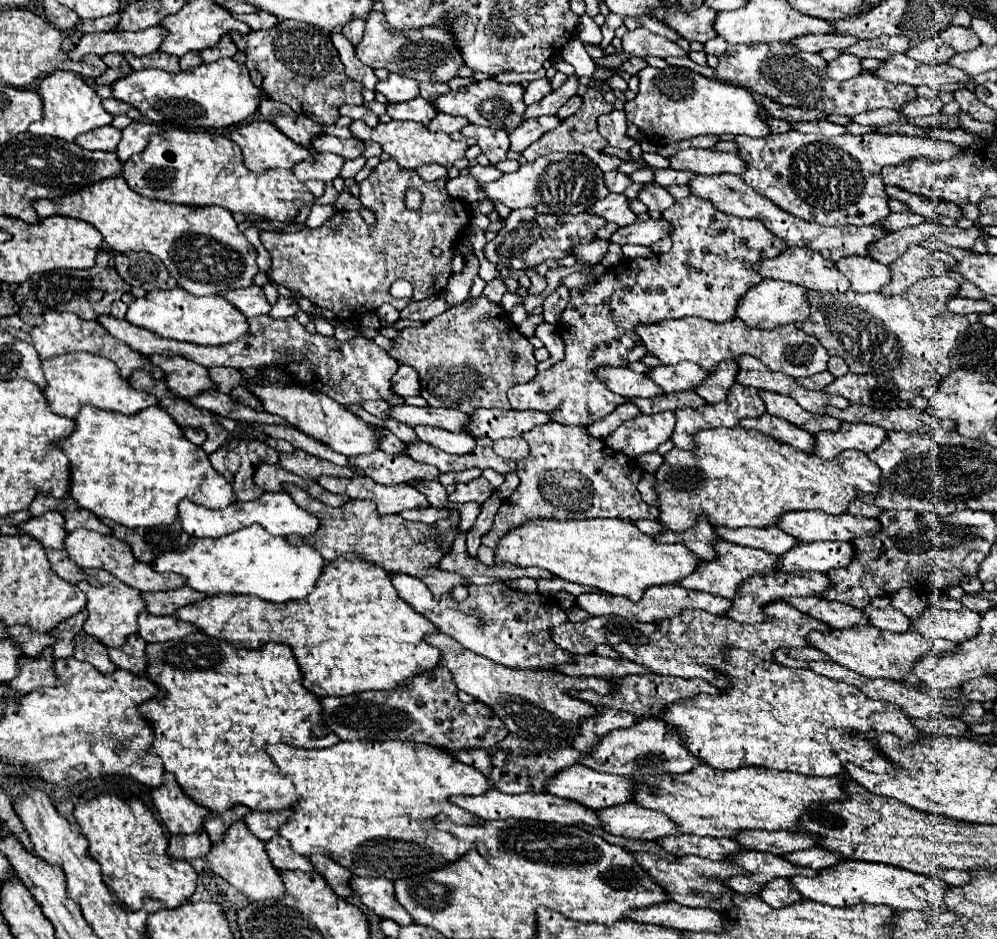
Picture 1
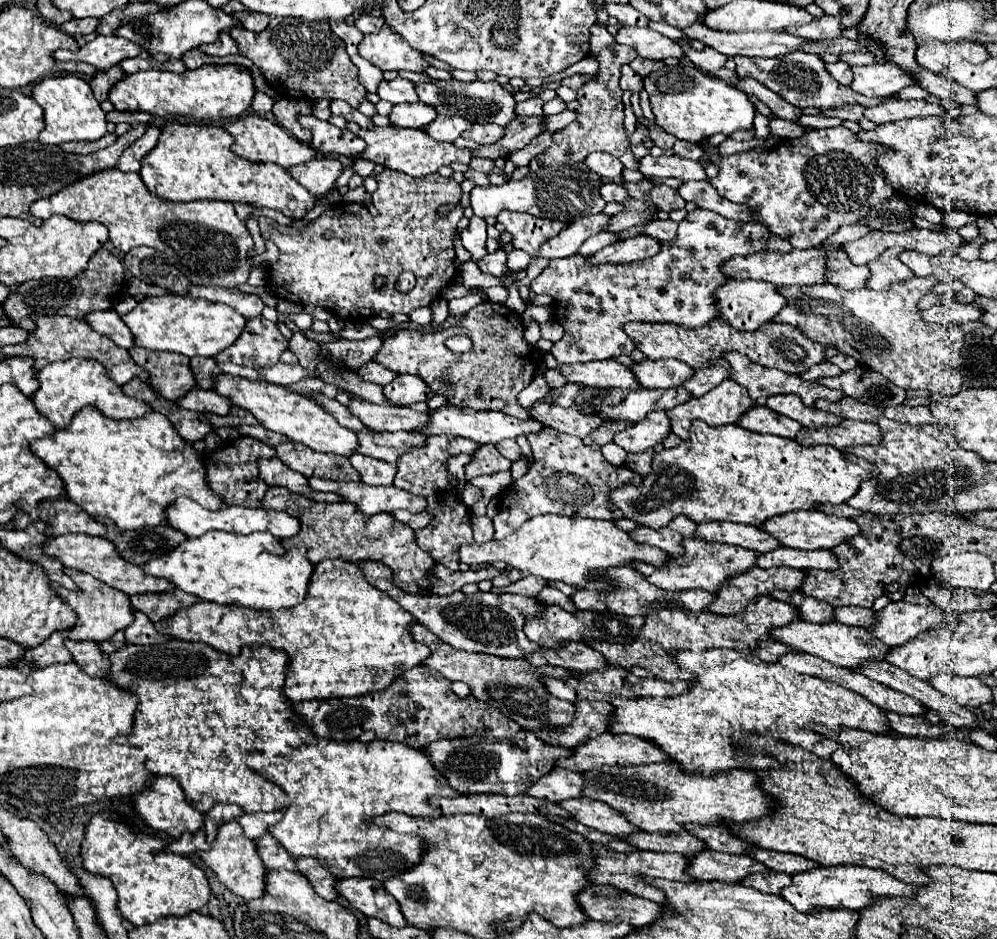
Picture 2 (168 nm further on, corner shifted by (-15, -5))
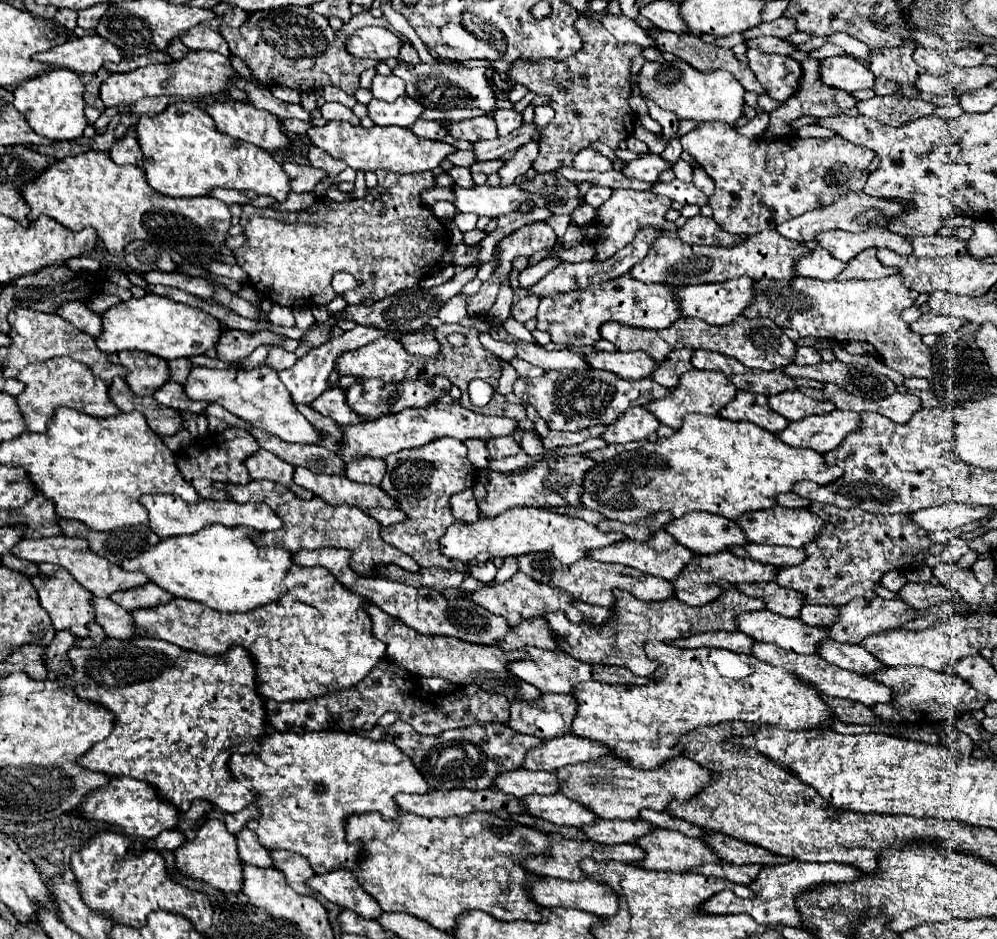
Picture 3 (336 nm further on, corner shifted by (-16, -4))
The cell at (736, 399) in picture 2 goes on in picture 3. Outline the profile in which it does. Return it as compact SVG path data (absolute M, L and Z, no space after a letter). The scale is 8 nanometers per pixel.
M692 369L692 371L688 371L688 373L684 373L680 377L680 385L676 389L672 389L672 397L666 397L666 399L660 399L660 401L652 401L652 403L646 405L646 409L650 413L656 413L658 421L662 425L668 425L674 431L678 431L682 427L684 415L688 415L688 413L718 415L722 407L726 407L730 401L734 401L734 397L736 397L736 385L732 385L732 381L728 381L728 377L724 377L724 373Z

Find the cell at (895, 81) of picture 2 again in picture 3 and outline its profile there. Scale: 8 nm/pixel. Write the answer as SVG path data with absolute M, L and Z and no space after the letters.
M850 55L824 59L820 73L824 83L850 93L860 89L872 89L876 85L876 77L872 75L872 71Z

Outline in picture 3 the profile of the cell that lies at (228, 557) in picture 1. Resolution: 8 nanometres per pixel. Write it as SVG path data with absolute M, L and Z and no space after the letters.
M212 525L188 537L162 539L160 545L146 549L132 561L122 561L120 567L146 573L174 597L192 599L224 613L246 613L284 597L284 577L294 565L292 551L284 547L262 547L254 543L254 537L260 537L260 533L248 527Z

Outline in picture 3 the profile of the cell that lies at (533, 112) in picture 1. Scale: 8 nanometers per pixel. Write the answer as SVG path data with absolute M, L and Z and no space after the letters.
M470 149L470 151L456 151L456 153L450 157L450 161L452 161L454 165L460 165L460 167L472 167L474 161L476 161L476 155L472 153L472 149Z

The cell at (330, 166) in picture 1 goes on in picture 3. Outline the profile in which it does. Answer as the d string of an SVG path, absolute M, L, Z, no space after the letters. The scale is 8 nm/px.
M286 161L282 167L290 175L292 191L296 191L296 193L312 191L322 179L328 177L324 169L318 169L318 167L312 167L312 165L298 165L298 163Z

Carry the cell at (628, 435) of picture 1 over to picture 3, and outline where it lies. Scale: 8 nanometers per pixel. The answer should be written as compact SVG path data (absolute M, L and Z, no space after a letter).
M636 407L636 409L628 409L628 413L624 413L622 421L616 421L616 423L608 425L602 439L606 443L626 445L626 443L632 443L632 441L646 439L658 427L660 427L660 421L656 419L656 415L652 415L644 407Z

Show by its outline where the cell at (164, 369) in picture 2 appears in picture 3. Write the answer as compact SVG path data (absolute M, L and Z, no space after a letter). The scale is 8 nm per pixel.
M120 351L112 355L114 363L120 363L128 369L128 385L138 395L154 395L160 385L168 383L170 379L170 367L168 361L162 357L156 357L152 353L140 353L140 351Z

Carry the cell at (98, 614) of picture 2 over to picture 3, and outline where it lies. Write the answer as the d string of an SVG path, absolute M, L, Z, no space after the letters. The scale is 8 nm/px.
M52 567L50 573L46 573L44 569L40 569L42 575L36 575L32 577L32 583L34 587L38 589L38 597L40 597L40 605L48 611L48 615L52 617L52 623L54 623L54 629L56 631L62 631L62 629L68 629L72 631L76 637L88 637L88 623L94 621L96 617L96 611L92 607L92 601L94 601L94 595L84 589L66 569L62 567Z

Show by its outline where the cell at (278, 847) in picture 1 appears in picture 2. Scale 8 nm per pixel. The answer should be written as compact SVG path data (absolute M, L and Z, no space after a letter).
M263 834L261 838L255 838L255 846L259 850L259 858L263 860L265 868L285 868L285 870L295 870L293 858L283 850L283 846L271 838L271 834Z

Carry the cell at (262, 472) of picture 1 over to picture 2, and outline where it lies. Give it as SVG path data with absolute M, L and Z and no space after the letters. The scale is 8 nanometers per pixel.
M263 458L259 460L259 478L267 486L285 486L291 492L307 496L311 488L307 486L307 478L289 466L285 466L279 458Z

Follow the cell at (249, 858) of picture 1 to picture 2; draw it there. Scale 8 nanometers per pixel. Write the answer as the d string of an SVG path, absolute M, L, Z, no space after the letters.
M225 822L219 826L215 842L211 844L209 850L199 854L201 860L217 874L221 884L225 884L233 894L241 896L243 900L255 900L263 896L263 886L265 886L265 868L263 862L257 854L255 842L243 836L243 830L237 822Z

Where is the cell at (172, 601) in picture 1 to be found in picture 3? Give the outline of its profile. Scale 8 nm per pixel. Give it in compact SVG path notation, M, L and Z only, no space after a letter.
M146 583L136 589L114 593L110 599L128 611L134 611L134 609L152 609L152 607L164 605L172 601L172 593L164 593L164 589L156 587L154 583Z

